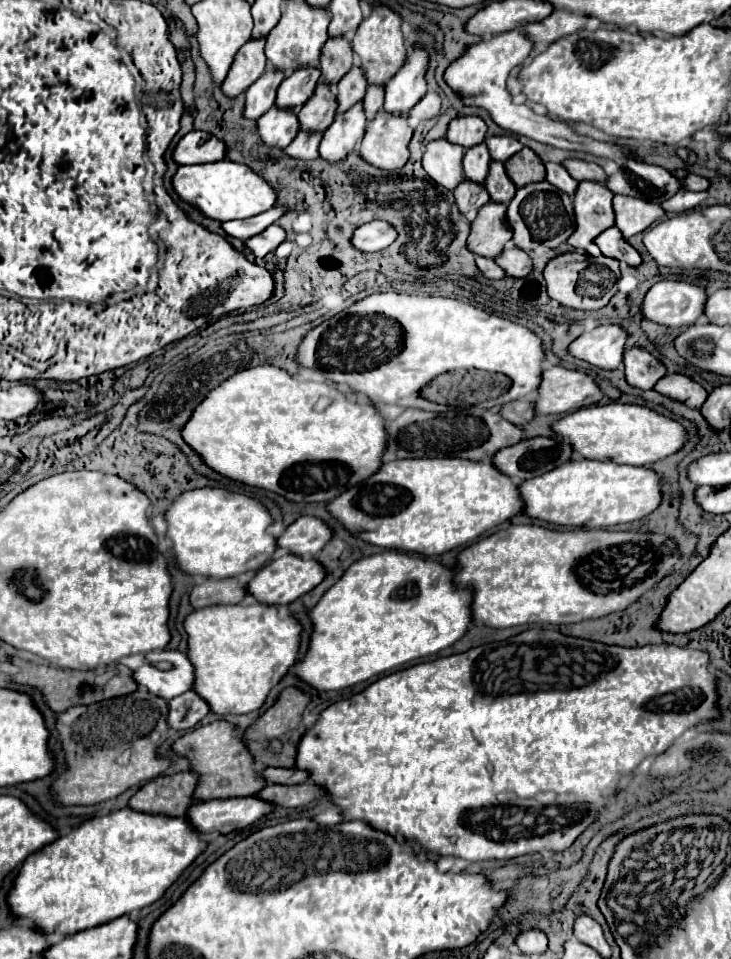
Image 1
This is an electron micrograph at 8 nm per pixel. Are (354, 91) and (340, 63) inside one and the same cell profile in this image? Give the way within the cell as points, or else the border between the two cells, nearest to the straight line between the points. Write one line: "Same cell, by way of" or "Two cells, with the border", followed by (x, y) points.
Two cells, with the border (334, 88), (336, 83), (350, 71), (356, 62)

